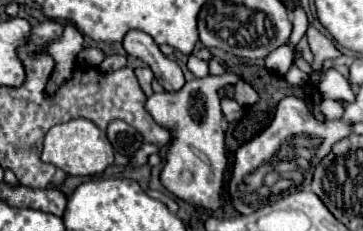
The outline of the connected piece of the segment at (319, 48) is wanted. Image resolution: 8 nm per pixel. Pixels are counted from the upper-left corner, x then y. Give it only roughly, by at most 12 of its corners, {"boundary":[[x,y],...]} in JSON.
{"boundary":[[312,25],[308,27],[310,49],[312,67],[320,69],[324,59],[340,57],[330,39]]}

